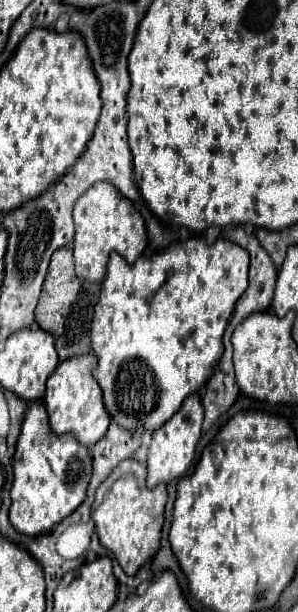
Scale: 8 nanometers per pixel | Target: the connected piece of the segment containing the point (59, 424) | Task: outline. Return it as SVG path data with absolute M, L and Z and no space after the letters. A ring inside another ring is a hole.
M95 354L75 356L61 364L57 364L57 370L47 380L47 392L43 398L43 404L49 412L49 422L55 434L73 434L83 446L93 446L99 442L107 426L111 422L105 406L103 406L103 394L99 384L93 378L93 368L97 366Z

